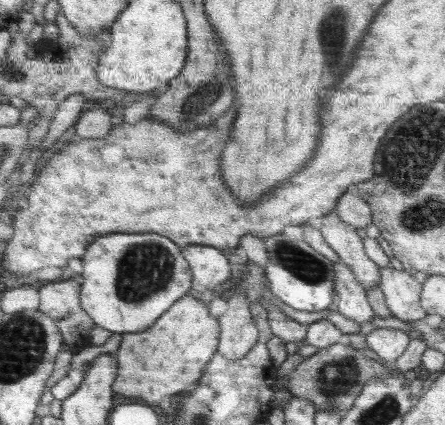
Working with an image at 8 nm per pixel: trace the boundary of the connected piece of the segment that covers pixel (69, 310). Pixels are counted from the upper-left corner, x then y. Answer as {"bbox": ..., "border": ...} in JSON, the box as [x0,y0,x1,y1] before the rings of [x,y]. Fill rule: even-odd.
{"bbox":[38,278,95,354],"border":[[[77,278],[59,279],[38,285],[41,313],[48,314],[64,337],[64,351],[73,354],[89,347],[89,335],[95,322],[79,307]]]}

